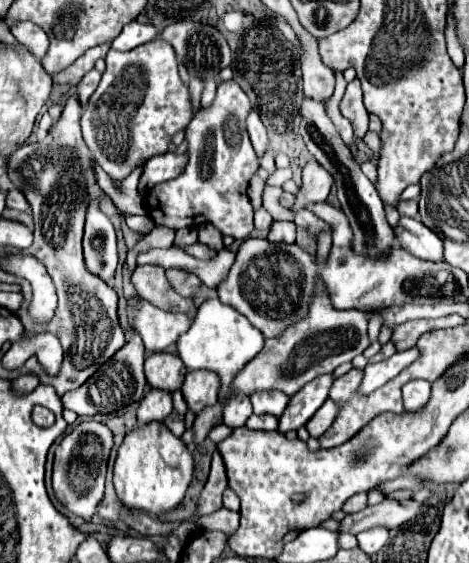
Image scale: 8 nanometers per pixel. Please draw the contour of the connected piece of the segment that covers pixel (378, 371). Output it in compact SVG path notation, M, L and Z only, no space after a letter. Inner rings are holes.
M411 347L411 349L407 349L407 351L395 353L395 355L389 357L389 359L383 359L383 361L379 361L379 363L367 365L367 367L363 369L363 381L361 381L359 393L361 393L361 395L369 395L371 391L379 389L379 387L385 385L389 379L393 379L395 375L399 375L407 365L411 365L417 357L419 357L419 349L417 349L417 347Z

